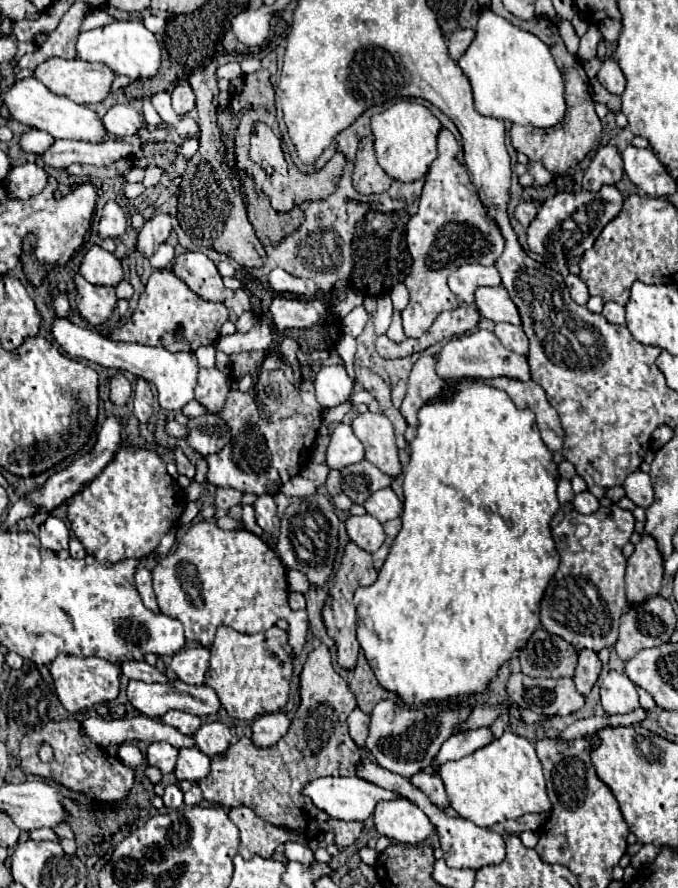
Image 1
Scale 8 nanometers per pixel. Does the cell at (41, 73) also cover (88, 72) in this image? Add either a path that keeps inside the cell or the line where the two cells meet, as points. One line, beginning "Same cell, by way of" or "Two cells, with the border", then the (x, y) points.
Same cell, by way of (65, 80)

